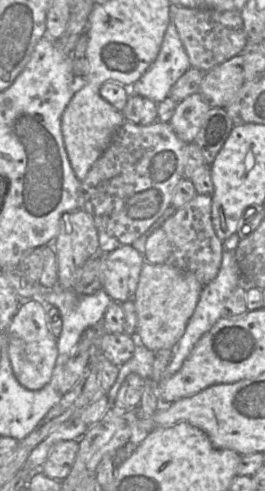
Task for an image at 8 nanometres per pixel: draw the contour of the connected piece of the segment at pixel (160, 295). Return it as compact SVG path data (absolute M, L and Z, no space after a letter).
M145 261L132 298L138 322L136 332L130 336L154 353L162 349L172 349L183 336L202 289L203 285L190 272L181 271L168 264L155 265Z

